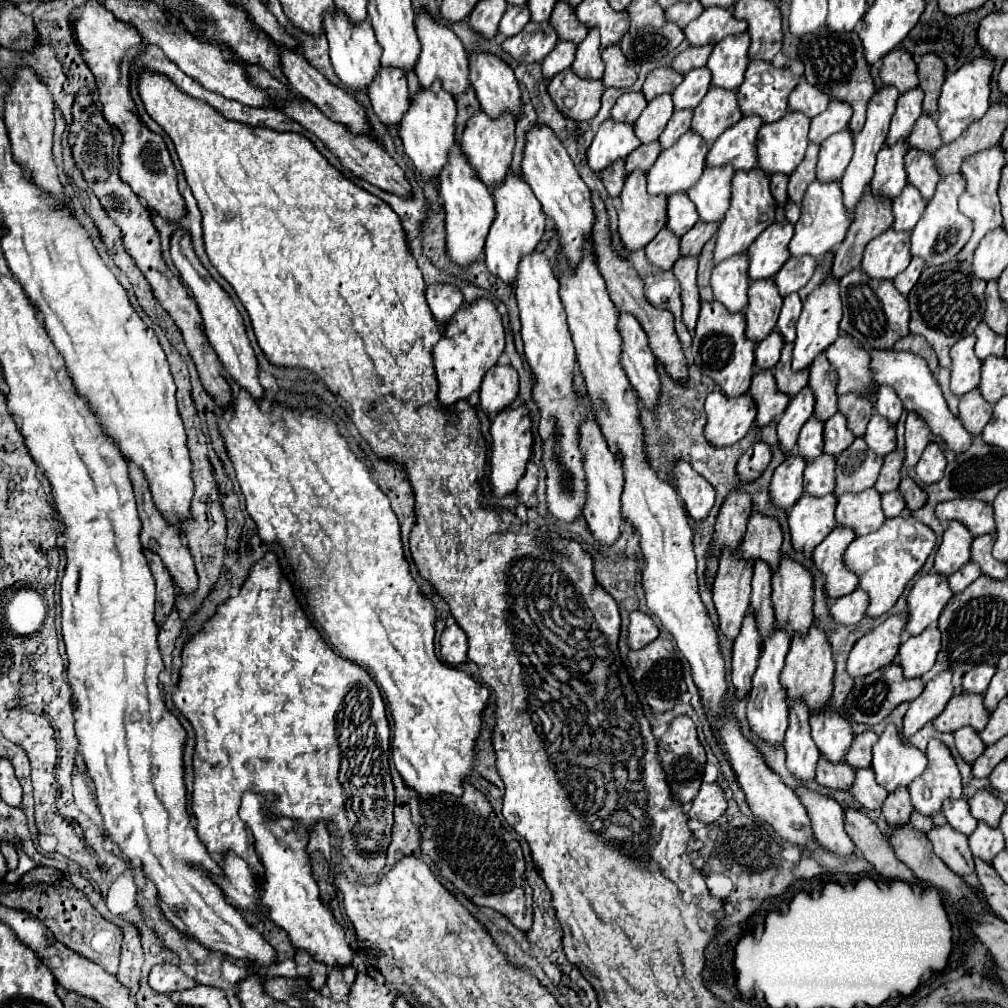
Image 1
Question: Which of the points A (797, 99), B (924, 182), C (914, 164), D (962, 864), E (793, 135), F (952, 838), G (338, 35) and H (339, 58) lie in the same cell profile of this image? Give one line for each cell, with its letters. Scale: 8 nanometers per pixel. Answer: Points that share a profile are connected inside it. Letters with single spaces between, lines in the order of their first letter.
A
B C
D F
E
G H

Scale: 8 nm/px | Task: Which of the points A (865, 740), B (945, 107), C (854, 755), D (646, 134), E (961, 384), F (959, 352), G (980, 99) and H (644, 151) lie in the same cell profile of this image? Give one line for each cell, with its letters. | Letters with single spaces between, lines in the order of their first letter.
A C
B G
D
E F
H

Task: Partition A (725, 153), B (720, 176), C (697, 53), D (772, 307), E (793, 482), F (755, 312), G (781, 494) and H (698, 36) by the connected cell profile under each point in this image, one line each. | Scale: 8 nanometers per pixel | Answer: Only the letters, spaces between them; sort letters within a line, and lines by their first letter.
A
B
C
D F
E G
H

